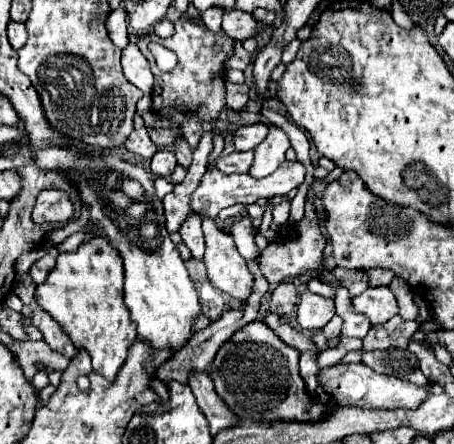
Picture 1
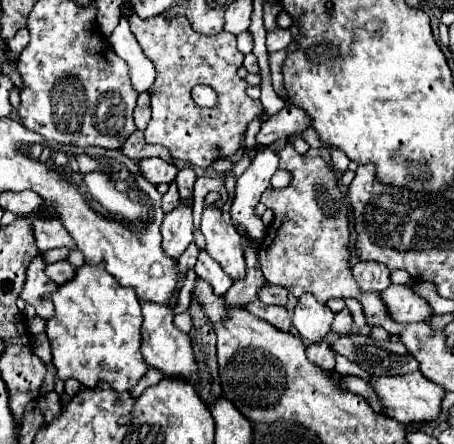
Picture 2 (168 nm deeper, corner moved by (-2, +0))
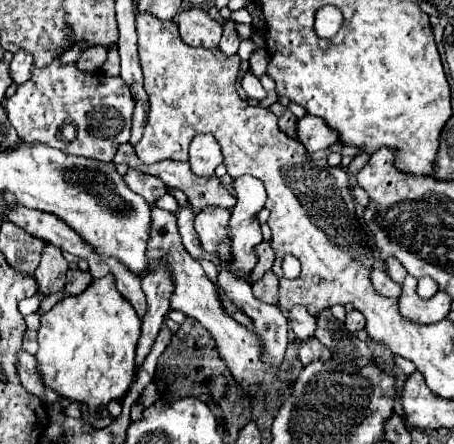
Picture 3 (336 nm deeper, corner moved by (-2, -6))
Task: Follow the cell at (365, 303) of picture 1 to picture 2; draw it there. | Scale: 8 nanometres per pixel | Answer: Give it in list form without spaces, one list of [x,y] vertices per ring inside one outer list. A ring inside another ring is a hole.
[[[389,285],[385,291],[379,293],[391,319],[397,323],[413,323],[413,321],[425,321],[433,315],[431,307],[413,293],[407,285]]]

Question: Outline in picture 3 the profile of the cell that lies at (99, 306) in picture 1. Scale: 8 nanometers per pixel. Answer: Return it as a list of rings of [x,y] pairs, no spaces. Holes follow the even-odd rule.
[[[113,277],[93,279],[87,291],[81,295],[67,295],[49,313],[41,315],[41,327],[37,331],[39,349],[35,353],[37,373],[43,383],[51,387],[59,397],[85,403],[89,409],[107,405],[109,401],[123,397],[135,377],[135,349],[141,335],[141,319],[133,311],[131,303],[119,295],[113,287]]]

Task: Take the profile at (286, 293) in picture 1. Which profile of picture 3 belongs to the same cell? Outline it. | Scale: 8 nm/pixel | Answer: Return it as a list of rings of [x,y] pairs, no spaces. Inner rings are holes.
[[[267,271],[259,281],[253,283],[253,295],[257,299],[261,299],[263,303],[271,303],[277,305],[279,301],[279,285],[277,285],[277,277],[273,271]]]

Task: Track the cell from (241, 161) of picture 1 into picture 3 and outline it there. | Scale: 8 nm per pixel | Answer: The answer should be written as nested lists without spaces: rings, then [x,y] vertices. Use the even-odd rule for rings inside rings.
[[[200,134],[191,141],[189,165],[195,175],[211,177],[215,167],[222,162],[220,146],[212,134]]]

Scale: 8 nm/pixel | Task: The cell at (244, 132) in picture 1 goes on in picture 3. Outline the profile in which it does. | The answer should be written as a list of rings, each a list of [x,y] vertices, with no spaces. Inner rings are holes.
[[[305,115],[303,119],[299,119],[297,137],[309,153],[327,149],[339,141],[337,131],[333,131],[321,117],[315,117],[315,115]]]

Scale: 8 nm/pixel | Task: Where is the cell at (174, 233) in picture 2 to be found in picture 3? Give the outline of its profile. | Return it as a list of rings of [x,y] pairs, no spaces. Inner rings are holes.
[[[159,263],[155,271],[143,277],[143,291],[147,295],[147,315],[143,315],[141,337],[137,343],[137,367],[141,367],[145,357],[149,355],[151,345],[155,343],[155,337],[163,325],[163,319],[169,313],[169,297],[173,293],[173,281],[165,263]]]

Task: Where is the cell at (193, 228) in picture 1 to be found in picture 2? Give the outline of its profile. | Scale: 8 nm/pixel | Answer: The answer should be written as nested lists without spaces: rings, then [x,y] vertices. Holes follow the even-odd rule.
[[[205,249],[199,251],[199,259],[197,259],[197,263],[195,263],[195,273],[197,273],[197,277],[201,277],[203,281],[207,281],[219,297],[225,295],[225,291],[233,285],[233,281],[223,273],[221,265],[219,265],[217,261],[213,261],[213,259],[207,255]]]

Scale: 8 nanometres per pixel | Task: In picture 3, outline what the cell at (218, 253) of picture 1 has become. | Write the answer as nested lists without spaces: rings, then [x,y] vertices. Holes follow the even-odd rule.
[[[205,207],[195,215],[195,231],[205,251],[225,251],[229,217],[231,211],[223,207]]]

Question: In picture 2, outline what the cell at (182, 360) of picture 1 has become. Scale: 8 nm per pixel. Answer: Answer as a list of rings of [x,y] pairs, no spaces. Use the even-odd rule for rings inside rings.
[[[249,243],[245,247],[245,259],[247,259],[247,277],[243,281],[235,281],[231,289],[223,295],[227,311],[233,307],[243,309],[249,301],[257,301],[257,291],[261,285],[265,285],[265,277],[261,273],[259,261],[257,261],[257,245]]]

